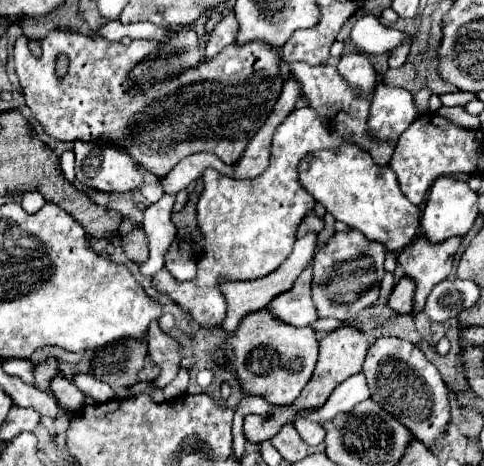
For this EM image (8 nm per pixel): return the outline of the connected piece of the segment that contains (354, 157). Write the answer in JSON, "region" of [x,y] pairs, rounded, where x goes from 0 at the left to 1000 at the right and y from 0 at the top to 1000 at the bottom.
{"region":[[[709,309],[696,322],[659,322],[618,348],[618,391],[626,403],[676,446],[692,472],[742,494],[754,511],[787,519],[804,541],[837,532],[866,494],[870,446],[849,438],[820,391],[808,361],[779,356],[754,322]]]}

